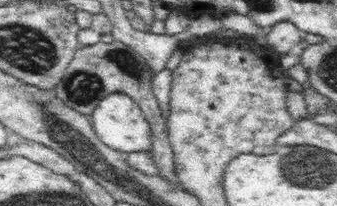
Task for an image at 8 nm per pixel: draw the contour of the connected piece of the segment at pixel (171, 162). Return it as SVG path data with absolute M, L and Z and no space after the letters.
M114 39L109 44L100 41L92 46L79 47L75 52L72 64L65 71L64 78L54 89L57 97L64 100L70 108L90 117L94 114L99 102L108 95L123 94L133 98L134 102L144 111L146 120L152 126L154 148L152 148L151 153L158 171L157 176L164 179L168 183L168 187L185 190L183 182L177 175L175 154L169 136L165 132L166 119L162 116L158 101L153 94L152 87L150 87L150 70L146 62L131 46Z

